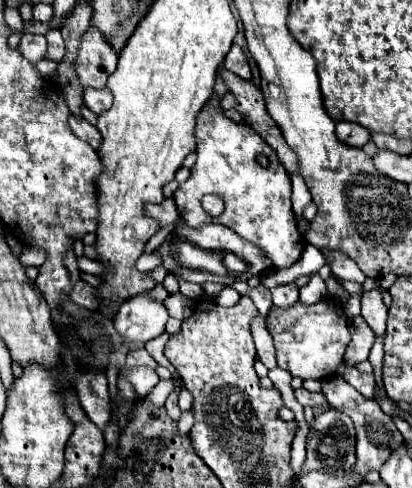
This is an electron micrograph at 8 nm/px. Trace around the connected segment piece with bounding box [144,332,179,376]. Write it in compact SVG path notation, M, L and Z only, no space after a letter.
M165 332L161 336L147 342L144 347L160 366L166 367L168 370L170 370L172 376L179 376L175 368L164 355L164 347L169 338L170 335Z

